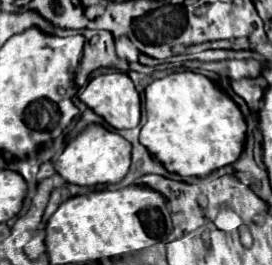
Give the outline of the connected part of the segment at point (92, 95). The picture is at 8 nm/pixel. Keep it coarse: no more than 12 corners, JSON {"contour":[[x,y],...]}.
{"contour":[[124,72],[92,78],[80,100],[116,130],[140,124]]}

